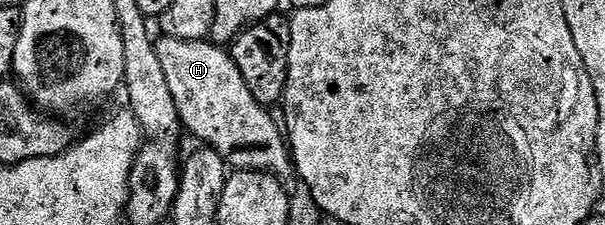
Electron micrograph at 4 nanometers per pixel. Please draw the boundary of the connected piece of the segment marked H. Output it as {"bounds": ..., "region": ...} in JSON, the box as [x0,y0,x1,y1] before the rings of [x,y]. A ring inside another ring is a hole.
{"bounds":[155,35,290,173],"region":[[[160,35],[155,40],[158,62],[162,64],[162,73],[166,73],[166,85],[170,85],[170,97],[174,97],[174,105],[178,105],[180,121],[185,132],[188,131],[201,144],[213,147],[219,153],[229,168],[241,171],[266,171],[281,173],[289,170],[290,147],[282,134],[279,122],[272,120],[267,106],[259,103],[250,93],[238,65],[231,54],[223,46],[211,41],[178,41],[178,37]]]}

